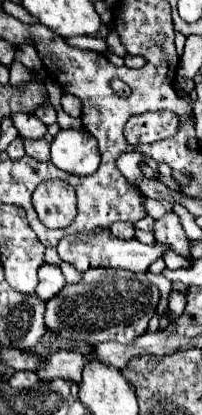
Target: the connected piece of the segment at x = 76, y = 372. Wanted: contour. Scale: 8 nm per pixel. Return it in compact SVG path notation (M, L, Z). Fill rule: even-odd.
M58 351L58 353L52 353L46 361L46 367L42 367L42 371L36 371L36 373L44 381L62 377L62 379L72 379L78 383L86 359L88 359L86 355L78 355L78 353L72 355L70 351Z

